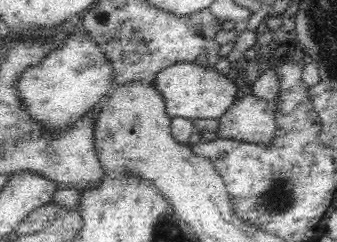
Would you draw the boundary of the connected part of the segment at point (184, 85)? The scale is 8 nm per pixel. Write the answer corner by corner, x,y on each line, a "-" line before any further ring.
177,63
164,68
153,78
164,97
166,112
171,119
219,119
236,102
237,82
231,80
227,74
221,74
215,67

